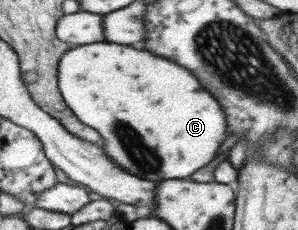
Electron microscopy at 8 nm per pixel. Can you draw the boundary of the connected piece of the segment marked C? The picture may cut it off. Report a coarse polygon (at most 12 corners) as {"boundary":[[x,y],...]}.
{"boundary":[[71,46],[58,88],[144,180],[217,157],[227,115],[141,46]]}

